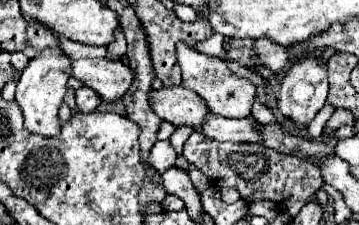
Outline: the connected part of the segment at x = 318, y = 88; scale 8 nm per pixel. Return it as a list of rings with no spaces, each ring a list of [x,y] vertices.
[[[306,56],[298,62],[292,62],[282,78],[282,88],[278,96],[278,110],[290,118],[296,126],[308,128],[308,124],[314,120],[314,116],[320,112],[328,96],[328,76],[326,66],[320,64],[318,56]]]

